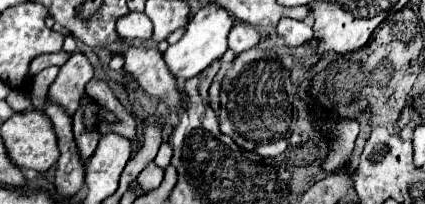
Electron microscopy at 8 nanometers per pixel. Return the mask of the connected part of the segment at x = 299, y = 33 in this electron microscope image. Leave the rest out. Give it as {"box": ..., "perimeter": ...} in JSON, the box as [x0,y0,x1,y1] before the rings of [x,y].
{"box":[277,20,313,46],"perimeter":[[[281,20],[277,24],[277,36],[283,38],[285,46],[301,46],[313,38],[313,30],[305,20]]]}

